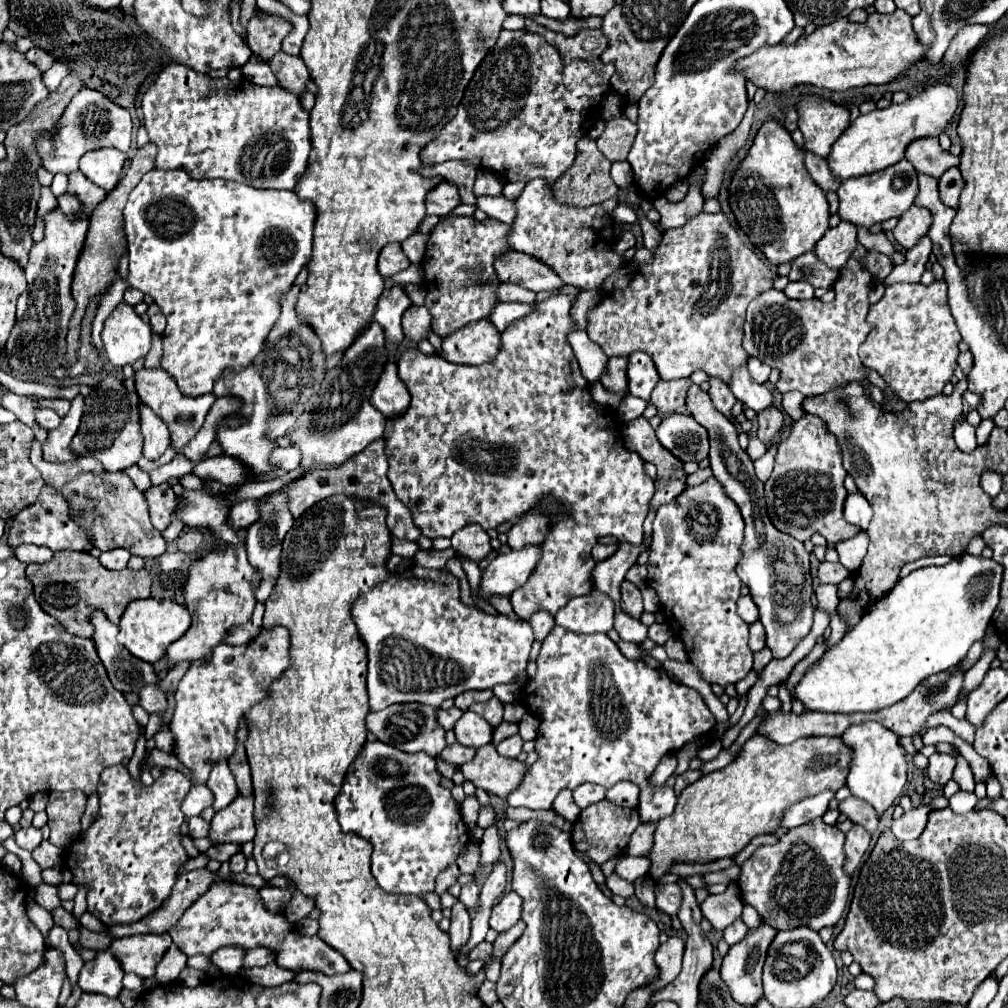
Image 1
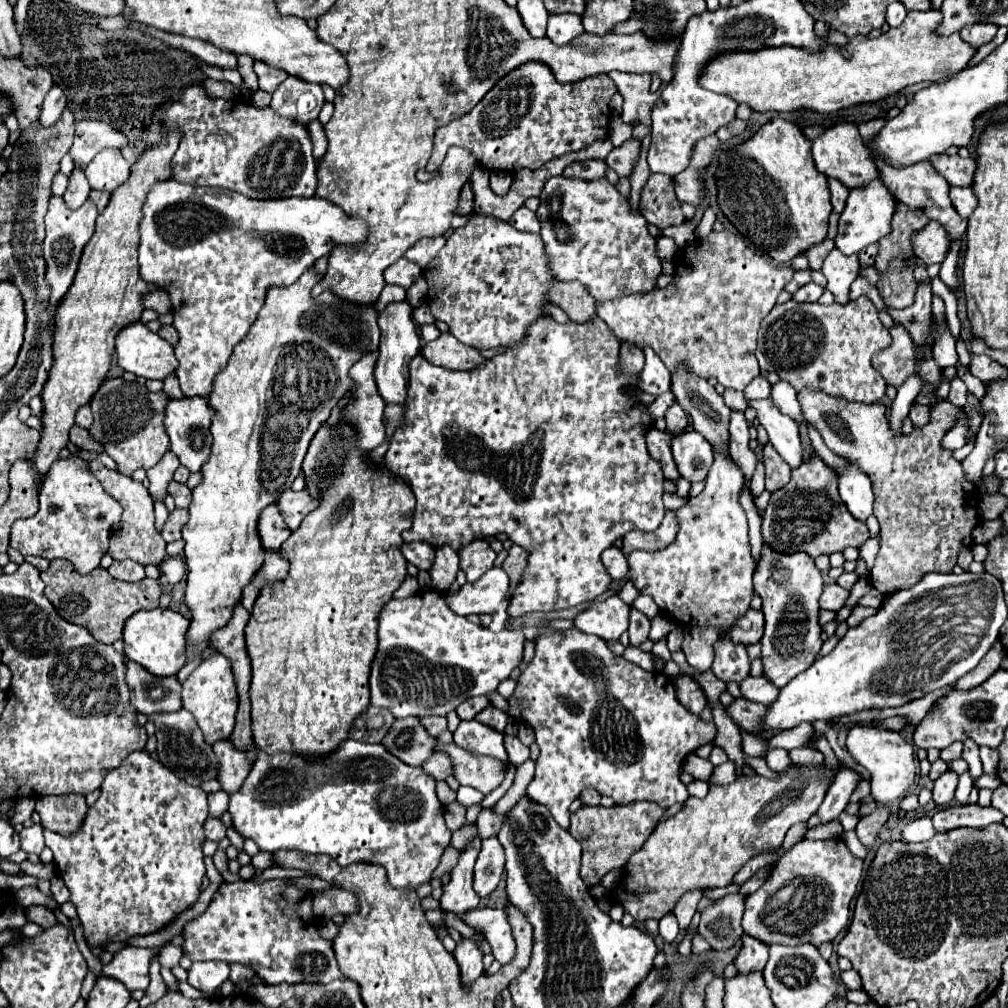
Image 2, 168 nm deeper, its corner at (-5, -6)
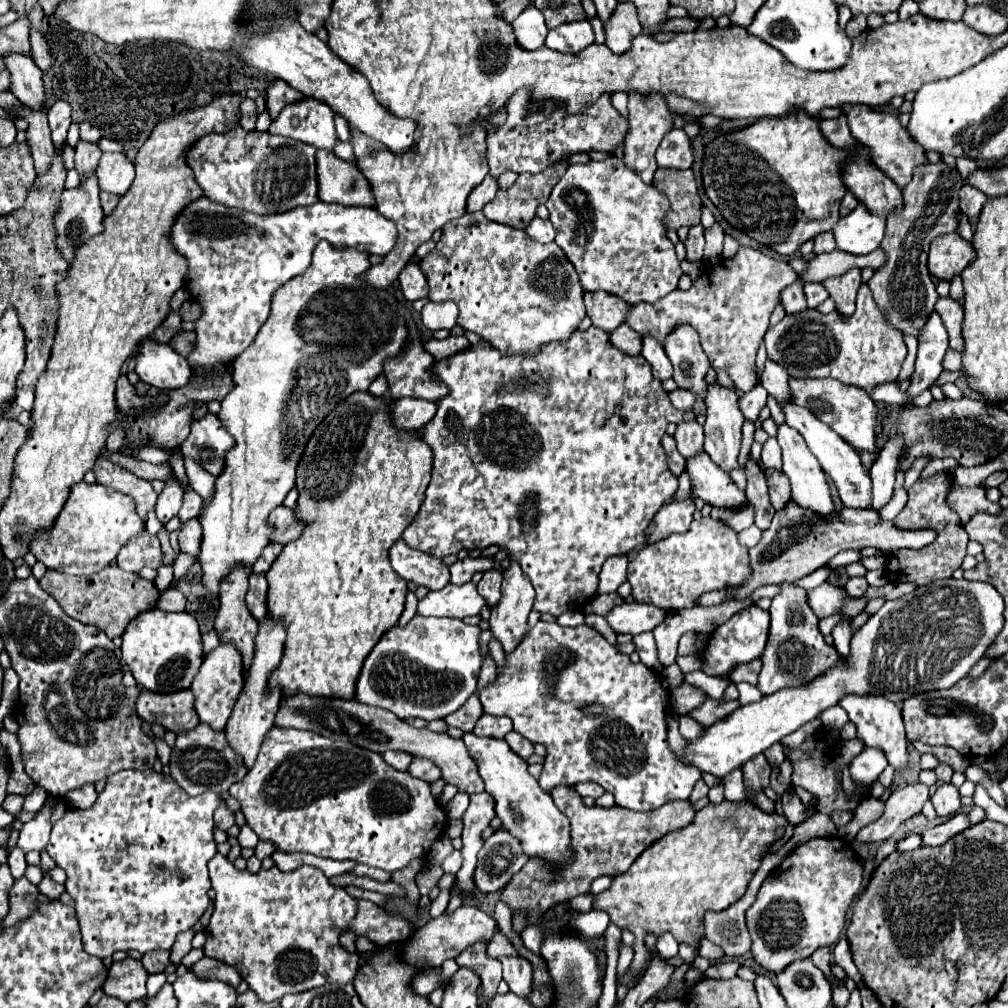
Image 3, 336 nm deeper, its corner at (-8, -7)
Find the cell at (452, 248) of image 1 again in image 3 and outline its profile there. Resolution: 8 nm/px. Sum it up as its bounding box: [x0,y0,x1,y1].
[420,212,586,354]

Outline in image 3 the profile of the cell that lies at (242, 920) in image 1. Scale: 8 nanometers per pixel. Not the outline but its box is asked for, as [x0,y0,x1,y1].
[204,854,360,1000]

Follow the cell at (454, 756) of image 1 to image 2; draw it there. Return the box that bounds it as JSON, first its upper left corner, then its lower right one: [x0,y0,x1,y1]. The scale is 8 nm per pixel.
[421,753,453,779]

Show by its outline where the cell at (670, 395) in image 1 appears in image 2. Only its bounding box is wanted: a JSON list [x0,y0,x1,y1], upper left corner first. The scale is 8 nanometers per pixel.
[665,403,689,435]

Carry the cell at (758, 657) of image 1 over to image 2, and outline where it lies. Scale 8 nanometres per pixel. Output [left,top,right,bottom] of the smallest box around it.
[739,677,779,705]

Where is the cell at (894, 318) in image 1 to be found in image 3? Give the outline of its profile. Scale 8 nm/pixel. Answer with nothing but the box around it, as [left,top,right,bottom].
[868,162,964,336]

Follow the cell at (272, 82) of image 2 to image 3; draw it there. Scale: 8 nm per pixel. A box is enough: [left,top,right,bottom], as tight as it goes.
[266,78,304,118]

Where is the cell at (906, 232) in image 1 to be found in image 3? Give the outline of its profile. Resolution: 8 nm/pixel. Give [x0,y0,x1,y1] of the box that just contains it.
[928,232,974,280]

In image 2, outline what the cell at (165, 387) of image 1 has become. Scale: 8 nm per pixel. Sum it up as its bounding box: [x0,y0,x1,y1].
[165,397,213,473]

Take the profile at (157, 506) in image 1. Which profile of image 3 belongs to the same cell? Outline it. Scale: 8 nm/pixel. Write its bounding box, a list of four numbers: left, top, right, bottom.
[178,518,200,556]

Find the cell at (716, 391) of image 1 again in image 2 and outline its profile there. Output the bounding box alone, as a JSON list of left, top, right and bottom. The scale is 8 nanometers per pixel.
[729,411,757,481]

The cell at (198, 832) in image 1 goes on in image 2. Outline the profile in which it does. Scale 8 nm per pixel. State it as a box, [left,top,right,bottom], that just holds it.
[205,817,225,841]

